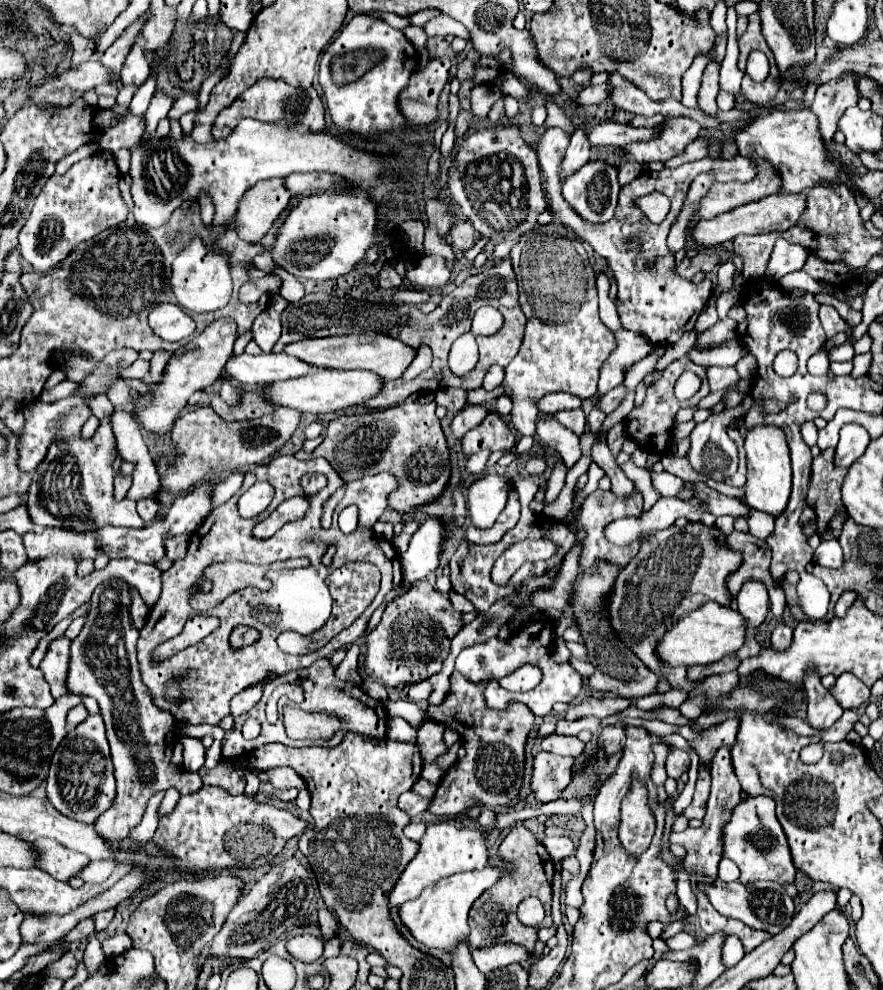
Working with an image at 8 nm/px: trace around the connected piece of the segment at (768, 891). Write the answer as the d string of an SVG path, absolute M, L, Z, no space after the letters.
M716 878L716 882L700 882L700 890L708 894L712 906L720 914L724 914L728 918L742 920L746 926L762 928L770 934L782 932L796 914L796 906L794 906L792 898L784 892L784 888L778 882L756 882L756 884L734 882L734 884L724 884Z

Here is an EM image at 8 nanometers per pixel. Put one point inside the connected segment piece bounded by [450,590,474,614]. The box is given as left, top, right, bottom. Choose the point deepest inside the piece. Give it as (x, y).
(459, 602)

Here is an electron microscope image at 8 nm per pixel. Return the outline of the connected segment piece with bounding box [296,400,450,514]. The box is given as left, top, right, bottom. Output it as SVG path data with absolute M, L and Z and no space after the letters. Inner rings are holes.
M406 400L400 406L388 410L338 416L328 424L324 442L314 452L308 454L300 450L296 454L300 460L318 456L332 464L344 484L378 472L394 474L400 482L400 488L390 496L388 504L400 514L408 514L418 506L436 502L450 480L450 452L440 420L434 414L434 402L416 404Z

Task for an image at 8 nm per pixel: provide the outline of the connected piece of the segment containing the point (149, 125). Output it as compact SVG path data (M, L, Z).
M154 92L154 96L152 96L152 100L150 100L150 108L146 110L146 128L144 136L140 142L144 142L152 136L152 134L156 131L156 124L160 122L160 118L166 118L168 116L168 110L172 108L172 104L174 104L174 98L170 98L170 96L166 96L164 92Z

